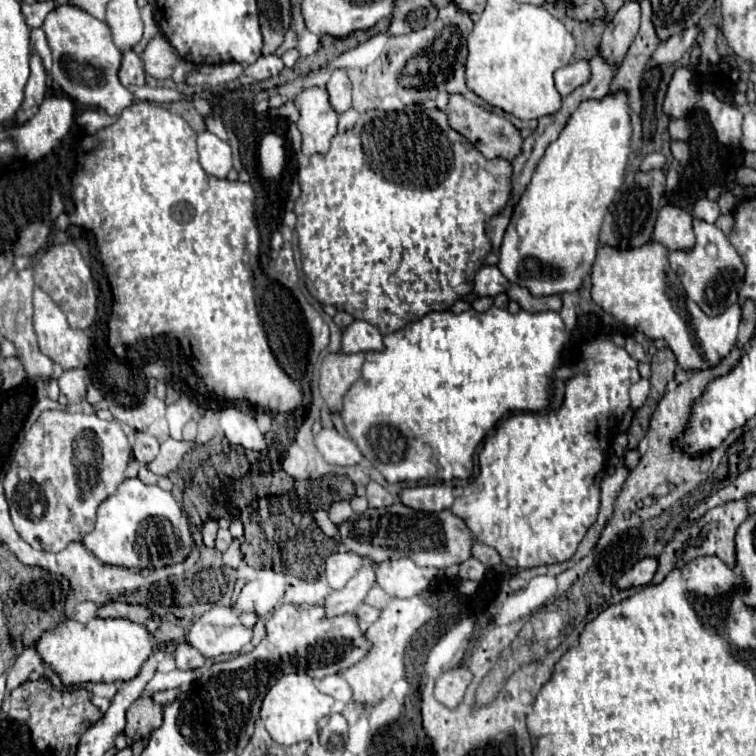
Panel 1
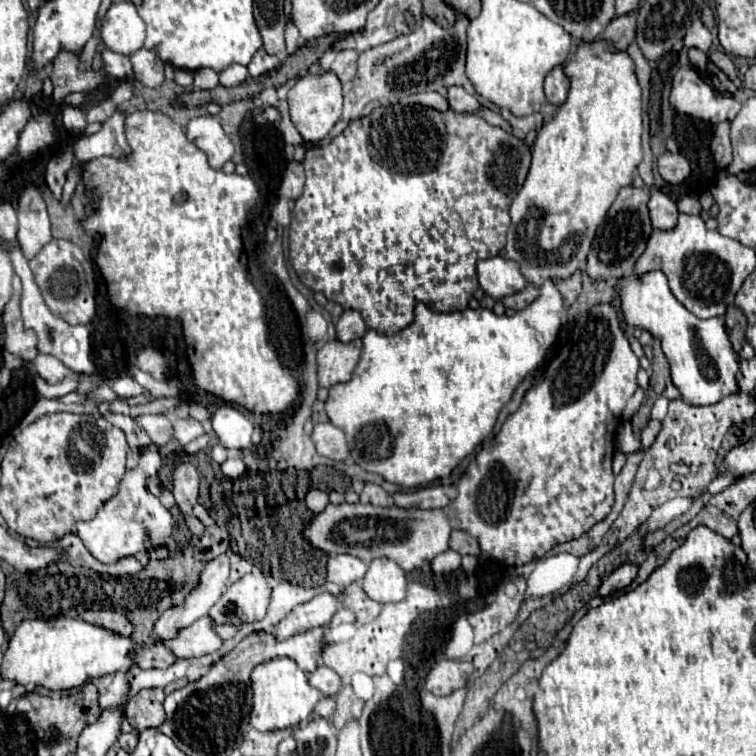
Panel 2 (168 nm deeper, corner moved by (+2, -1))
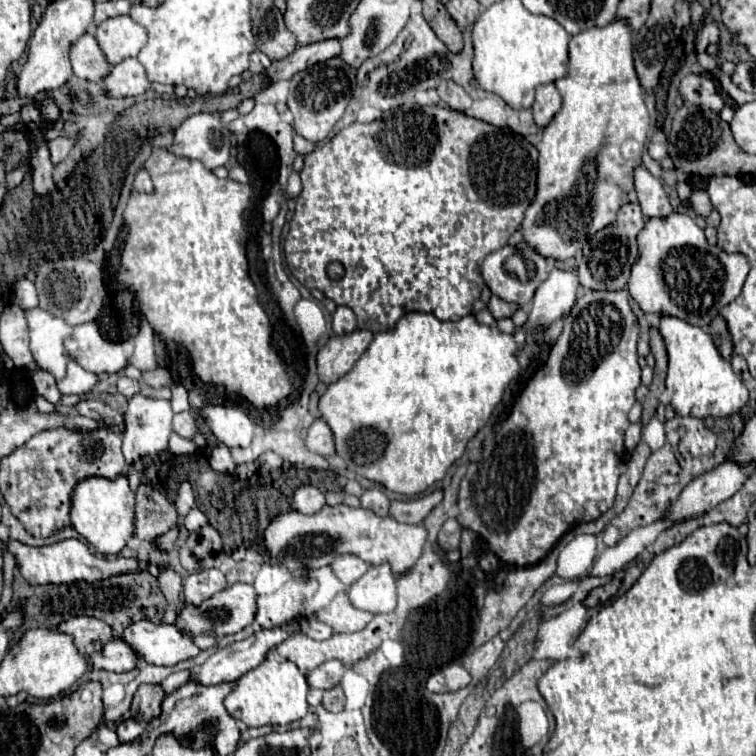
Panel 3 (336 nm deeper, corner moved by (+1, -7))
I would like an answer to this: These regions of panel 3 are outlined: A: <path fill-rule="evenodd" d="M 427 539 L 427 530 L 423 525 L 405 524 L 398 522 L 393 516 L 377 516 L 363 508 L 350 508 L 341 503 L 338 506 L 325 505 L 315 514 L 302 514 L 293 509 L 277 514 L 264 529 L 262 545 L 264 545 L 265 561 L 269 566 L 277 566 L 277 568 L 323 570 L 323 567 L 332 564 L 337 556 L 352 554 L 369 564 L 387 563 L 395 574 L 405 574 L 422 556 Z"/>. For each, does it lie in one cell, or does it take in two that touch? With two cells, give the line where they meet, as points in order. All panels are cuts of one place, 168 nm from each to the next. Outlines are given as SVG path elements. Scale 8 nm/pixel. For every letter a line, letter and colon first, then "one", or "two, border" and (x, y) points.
A: one

